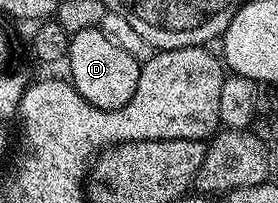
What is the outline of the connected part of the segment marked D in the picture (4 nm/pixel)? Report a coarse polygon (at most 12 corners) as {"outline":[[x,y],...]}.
{"outline":[[97,28],[68,40],[72,88],[103,111],[134,97],[141,66]]}

